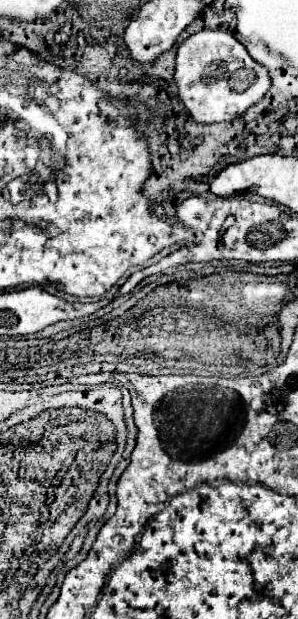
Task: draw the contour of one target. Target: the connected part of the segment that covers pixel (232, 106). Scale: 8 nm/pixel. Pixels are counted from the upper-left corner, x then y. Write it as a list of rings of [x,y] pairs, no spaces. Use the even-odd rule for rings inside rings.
[[[211,33],[193,35],[193,41],[179,45],[175,83],[181,101],[195,121],[217,123],[233,121],[257,105],[271,89],[271,75],[265,65],[251,59],[247,49],[231,33]]]

